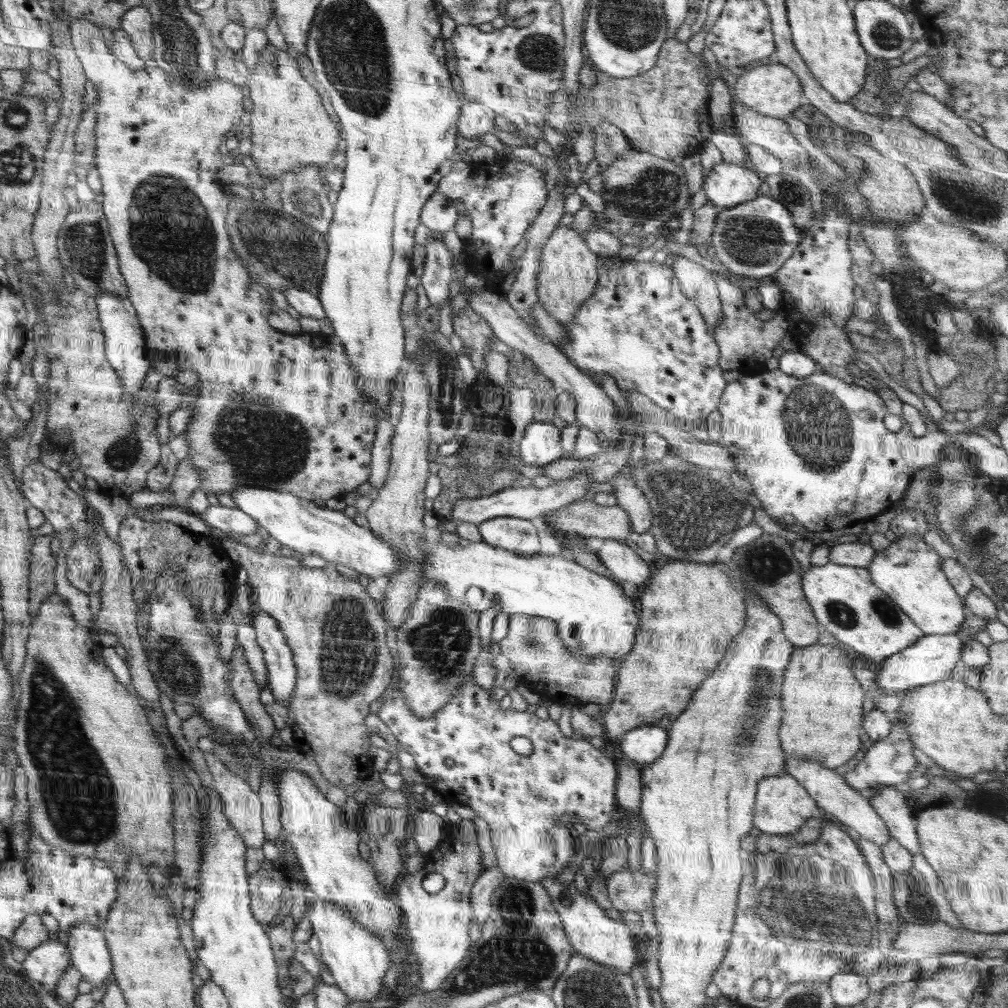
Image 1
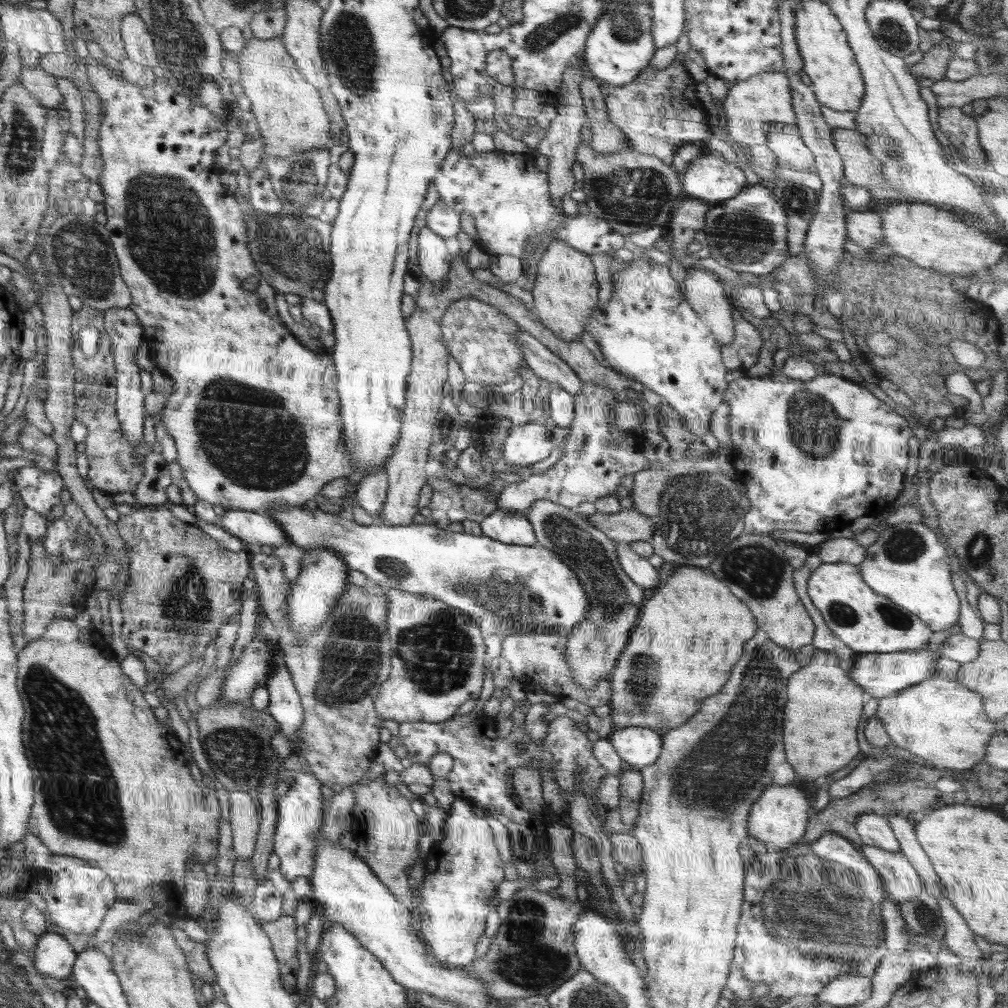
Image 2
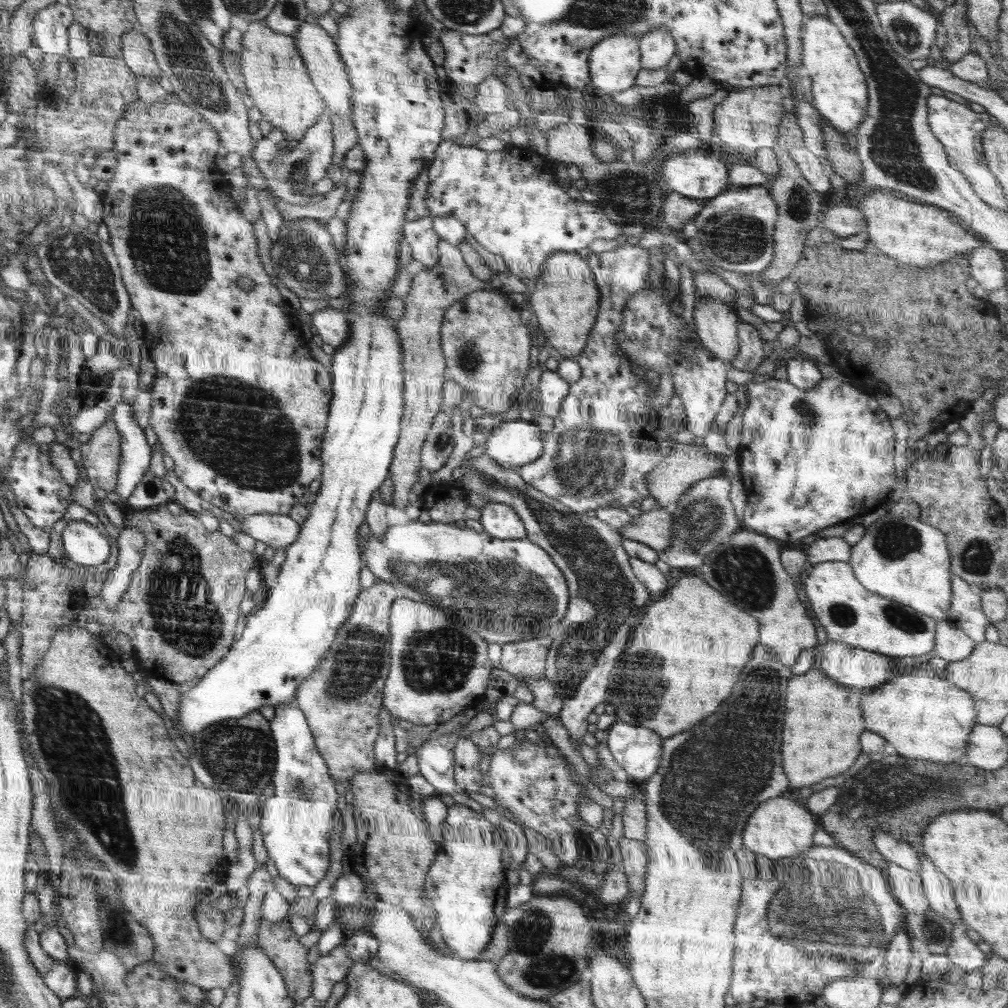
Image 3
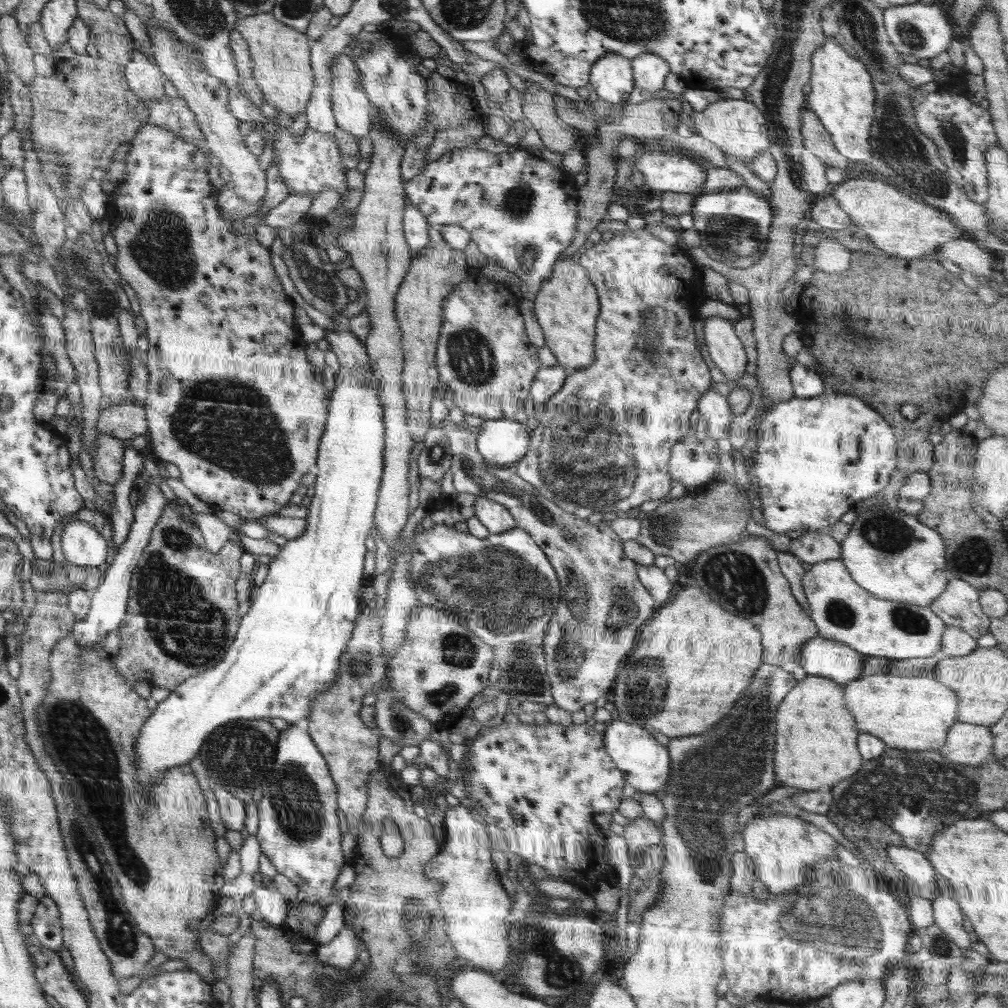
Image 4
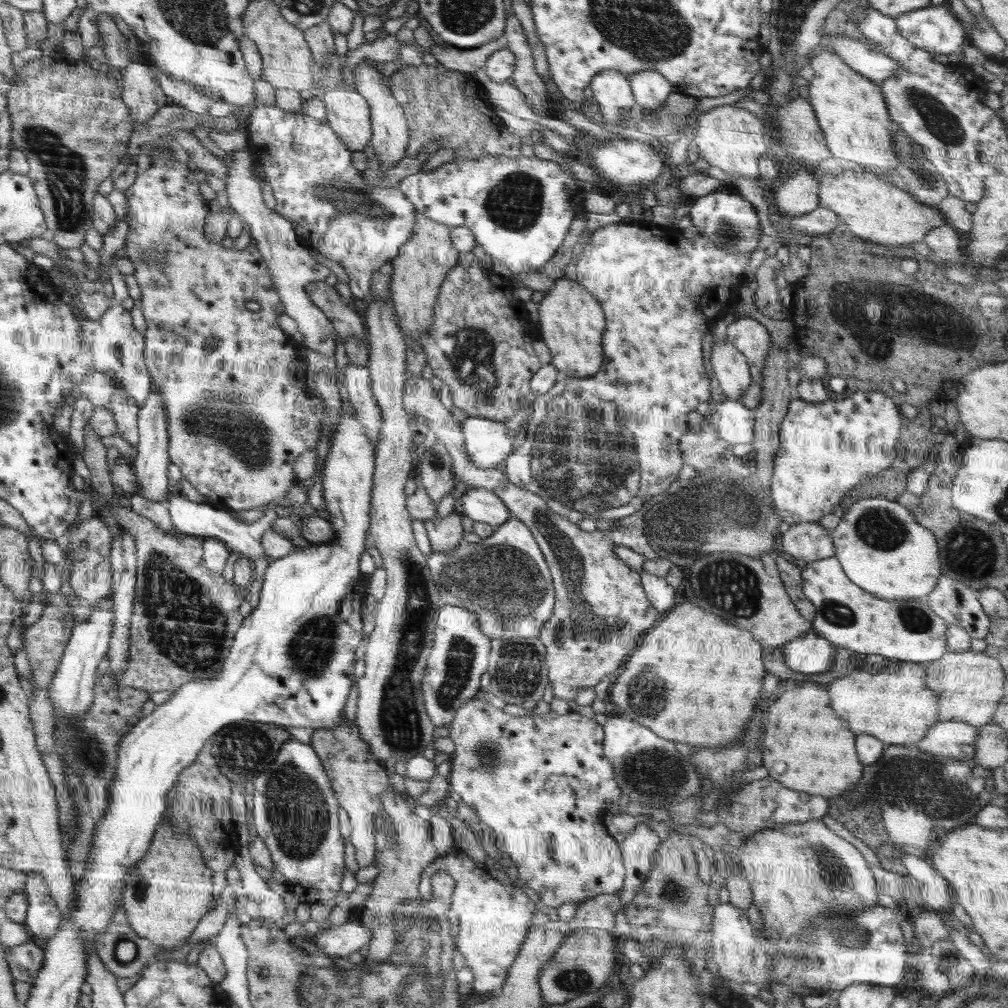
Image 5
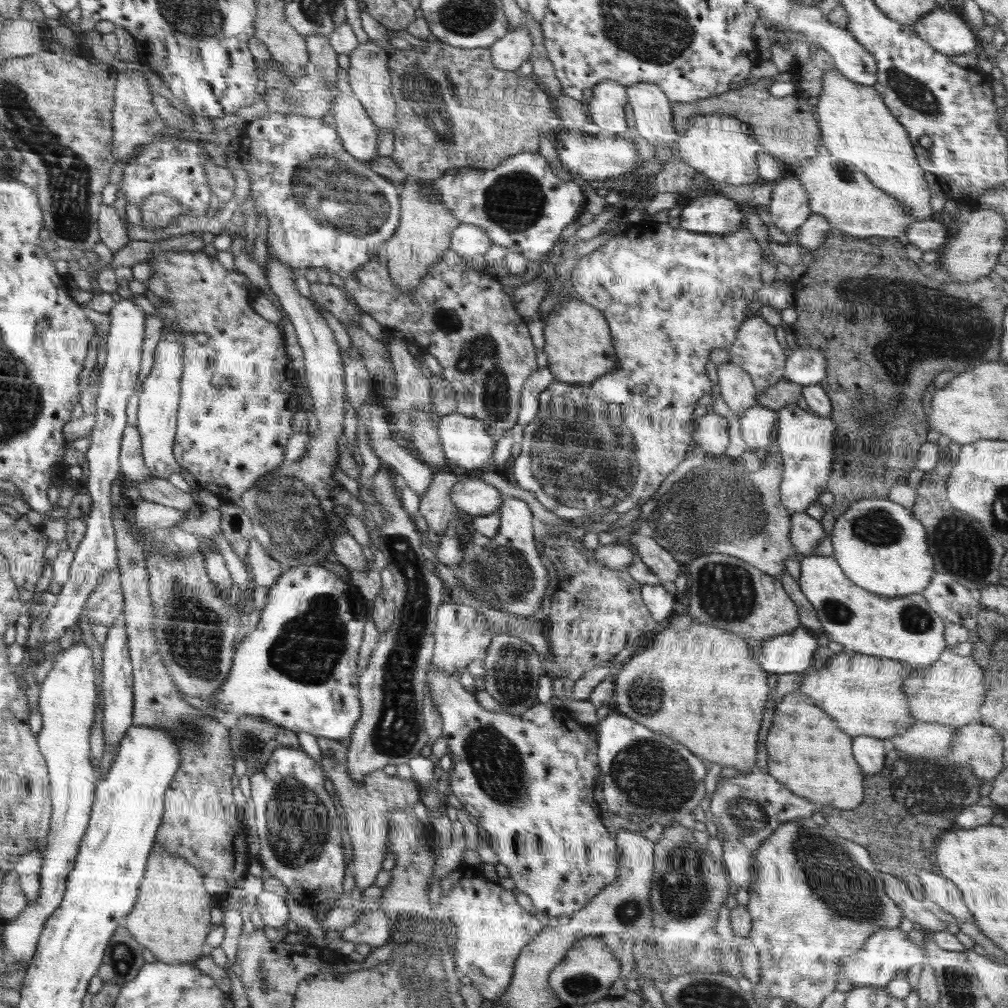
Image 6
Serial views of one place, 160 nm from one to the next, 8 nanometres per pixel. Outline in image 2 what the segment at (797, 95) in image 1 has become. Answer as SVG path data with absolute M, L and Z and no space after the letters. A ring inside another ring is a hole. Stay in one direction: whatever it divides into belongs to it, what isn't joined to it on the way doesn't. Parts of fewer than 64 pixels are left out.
M764 72L744 82L730 85L726 98L719 103L726 114L726 132L730 141L748 148L750 145L764 144L764 137L772 123L796 125L790 82L784 72Z

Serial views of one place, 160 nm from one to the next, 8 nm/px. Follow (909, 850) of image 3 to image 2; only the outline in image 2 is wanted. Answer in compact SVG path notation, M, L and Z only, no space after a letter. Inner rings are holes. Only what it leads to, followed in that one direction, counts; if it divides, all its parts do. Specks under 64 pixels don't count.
M862 813L854 824L861 842L887 851L898 852L899 842L889 822L876 813Z

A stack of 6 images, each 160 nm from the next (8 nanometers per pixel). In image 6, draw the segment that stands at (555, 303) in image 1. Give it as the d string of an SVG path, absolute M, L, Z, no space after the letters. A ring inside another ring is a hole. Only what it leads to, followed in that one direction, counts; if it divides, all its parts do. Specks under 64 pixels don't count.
M570 298L545 320L543 328L545 345L543 351L547 356L547 367L555 381L577 385L594 382L605 376L617 364L617 356L613 347L611 330L602 311L590 304Z

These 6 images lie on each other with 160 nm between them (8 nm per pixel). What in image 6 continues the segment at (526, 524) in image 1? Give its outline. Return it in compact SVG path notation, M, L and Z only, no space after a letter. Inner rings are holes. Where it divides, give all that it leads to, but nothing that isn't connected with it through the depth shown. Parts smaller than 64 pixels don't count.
M468 475L450 489L450 502L457 512L465 512L472 518L482 517L499 511L504 500L501 495L493 485Z

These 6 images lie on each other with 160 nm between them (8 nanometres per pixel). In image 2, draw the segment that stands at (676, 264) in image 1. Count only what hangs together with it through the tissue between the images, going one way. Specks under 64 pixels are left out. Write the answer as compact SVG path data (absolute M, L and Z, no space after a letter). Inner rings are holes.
M705 268L694 269L683 282L684 296L693 311L706 321L712 334L722 345L735 335L732 302L726 295L726 285Z

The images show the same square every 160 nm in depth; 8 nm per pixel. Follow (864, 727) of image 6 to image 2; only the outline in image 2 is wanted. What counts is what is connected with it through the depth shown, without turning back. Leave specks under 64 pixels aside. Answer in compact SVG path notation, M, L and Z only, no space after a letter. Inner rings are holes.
M934 676L918 684L896 692L892 696L879 699L878 710L874 717L881 720L884 730L888 733L892 744L908 750L920 758L926 759L940 768L952 768L964 772L985 760L985 752L989 740L995 734L998 722L992 722L985 713L983 698L977 692L954 680L946 680Z

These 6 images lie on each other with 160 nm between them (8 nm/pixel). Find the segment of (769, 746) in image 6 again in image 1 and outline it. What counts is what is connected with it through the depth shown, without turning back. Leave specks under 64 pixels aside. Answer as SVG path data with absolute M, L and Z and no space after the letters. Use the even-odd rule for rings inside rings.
M816 643L793 650L782 686L784 714L780 742L786 756L806 756L818 761L824 768L837 771L854 763L854 754L862 746L860 735L865 693L849 661L847 652L838 645L833 646L833 643Z

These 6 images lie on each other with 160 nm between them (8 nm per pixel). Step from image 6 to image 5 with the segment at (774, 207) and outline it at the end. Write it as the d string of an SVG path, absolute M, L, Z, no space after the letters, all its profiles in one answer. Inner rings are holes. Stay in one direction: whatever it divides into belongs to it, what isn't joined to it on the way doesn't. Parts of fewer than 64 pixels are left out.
M799 168L795 175L771 191L774 204L786 217L808 214L819 207L817 170Z

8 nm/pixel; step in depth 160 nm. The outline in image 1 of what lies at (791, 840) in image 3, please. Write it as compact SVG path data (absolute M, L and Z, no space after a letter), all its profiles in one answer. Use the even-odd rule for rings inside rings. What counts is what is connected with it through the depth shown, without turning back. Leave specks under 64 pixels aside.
M786 773L769 776L758 781L753 809L753 825L762 833L767 835L789 835L792 833L800 836L805 822L819 811L819 806L798 780Z

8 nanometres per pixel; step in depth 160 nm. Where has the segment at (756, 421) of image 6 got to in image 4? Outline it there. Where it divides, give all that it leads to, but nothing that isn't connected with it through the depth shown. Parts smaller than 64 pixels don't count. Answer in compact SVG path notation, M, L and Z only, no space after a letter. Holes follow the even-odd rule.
M710 387L696 403L700 421L705 422L708 436L712 439L728 438L730 422L734 417L728 399Z

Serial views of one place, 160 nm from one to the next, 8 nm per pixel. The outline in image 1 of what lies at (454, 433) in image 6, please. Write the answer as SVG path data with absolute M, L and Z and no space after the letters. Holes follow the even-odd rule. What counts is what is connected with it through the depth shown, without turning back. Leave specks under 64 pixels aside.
M551 421L530 423L519 439L522 464L543 466L558 460L563 454L560 434L561 429Z

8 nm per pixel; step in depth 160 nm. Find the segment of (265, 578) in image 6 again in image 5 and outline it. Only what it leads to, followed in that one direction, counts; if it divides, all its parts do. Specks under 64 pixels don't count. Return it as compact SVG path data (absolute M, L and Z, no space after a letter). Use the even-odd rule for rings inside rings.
M177 493L174 500L168 502L168 511L170 511L170 518L172 523L178 529L179 534L197 535L204 538L213 538L224 542L231 552L237 552L242 556L246 556L253 561L257 559L265 559L270 564L272 559L264 553L260 540L262 540L264 533L270 530L272 522L278 518L274 505L268 507L265 516L260 520L252 522L252 524L244 524L234 520L230 512L217 510L210 506L210 504L197 504L190 502L181 493Z

